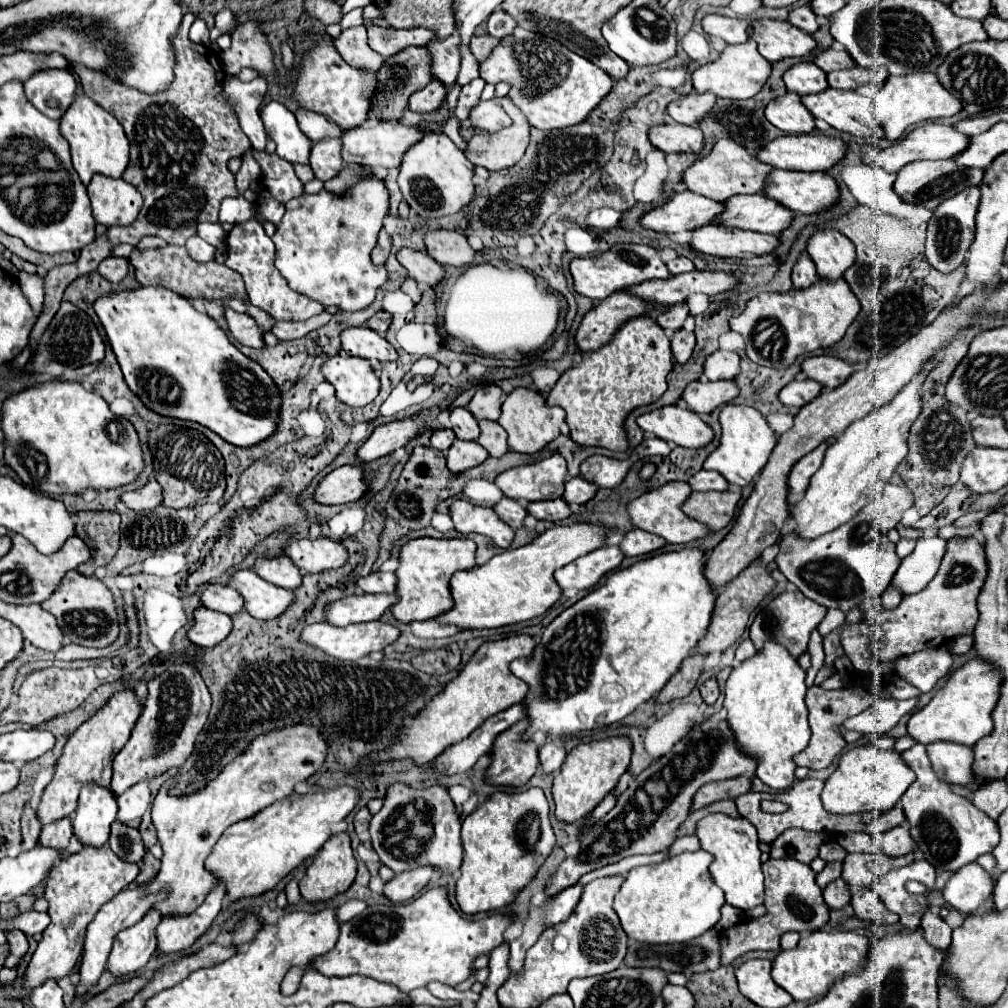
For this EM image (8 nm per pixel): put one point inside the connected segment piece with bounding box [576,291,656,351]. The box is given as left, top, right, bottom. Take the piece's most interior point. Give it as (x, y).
(598, 326)

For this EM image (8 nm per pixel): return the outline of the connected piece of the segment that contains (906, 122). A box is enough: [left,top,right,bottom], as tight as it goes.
[856,71,962,141]

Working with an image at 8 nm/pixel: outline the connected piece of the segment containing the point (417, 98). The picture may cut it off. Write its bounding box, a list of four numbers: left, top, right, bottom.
[408,77,446,113]

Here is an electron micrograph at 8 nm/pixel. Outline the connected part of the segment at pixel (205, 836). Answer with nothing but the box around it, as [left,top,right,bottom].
[150,725,330,915]

